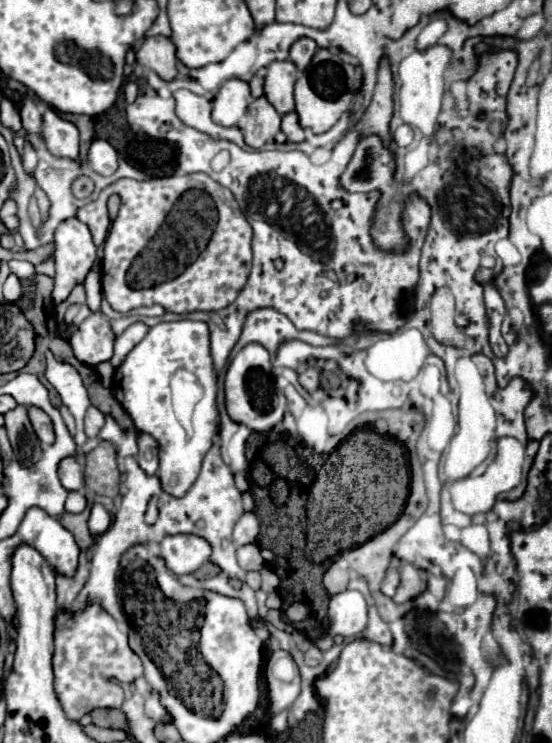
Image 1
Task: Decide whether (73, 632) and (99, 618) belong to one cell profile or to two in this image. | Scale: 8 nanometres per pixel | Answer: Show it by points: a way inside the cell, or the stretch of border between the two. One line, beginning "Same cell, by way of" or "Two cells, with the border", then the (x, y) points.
Same cell, by way of (86, 626)

